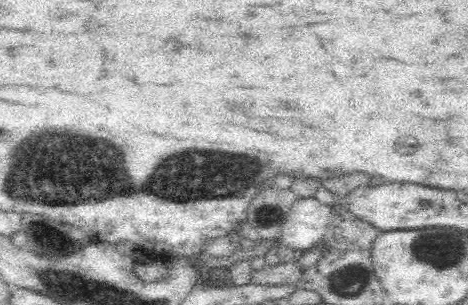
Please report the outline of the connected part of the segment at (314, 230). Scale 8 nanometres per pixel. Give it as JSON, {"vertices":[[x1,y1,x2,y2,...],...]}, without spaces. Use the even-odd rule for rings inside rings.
{"vertices":[[313,196,295,200,281,225,279,241,297,254,323,243,332,207]]}

